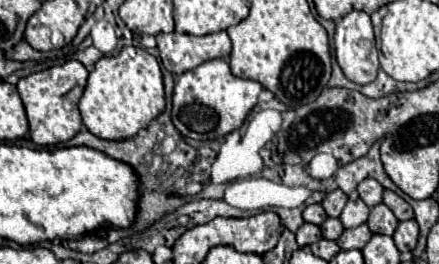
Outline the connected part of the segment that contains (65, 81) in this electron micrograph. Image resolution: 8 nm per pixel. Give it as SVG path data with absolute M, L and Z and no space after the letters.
M68 61L58 67L50 67L40 73L32 73L18 81L18 93L22 97L28 125L30 125L30 139L36 145L56 145L70 141L78 129L82 127L82 119L78 113L78 99L84 91L88 79L88 71L80 61Z

